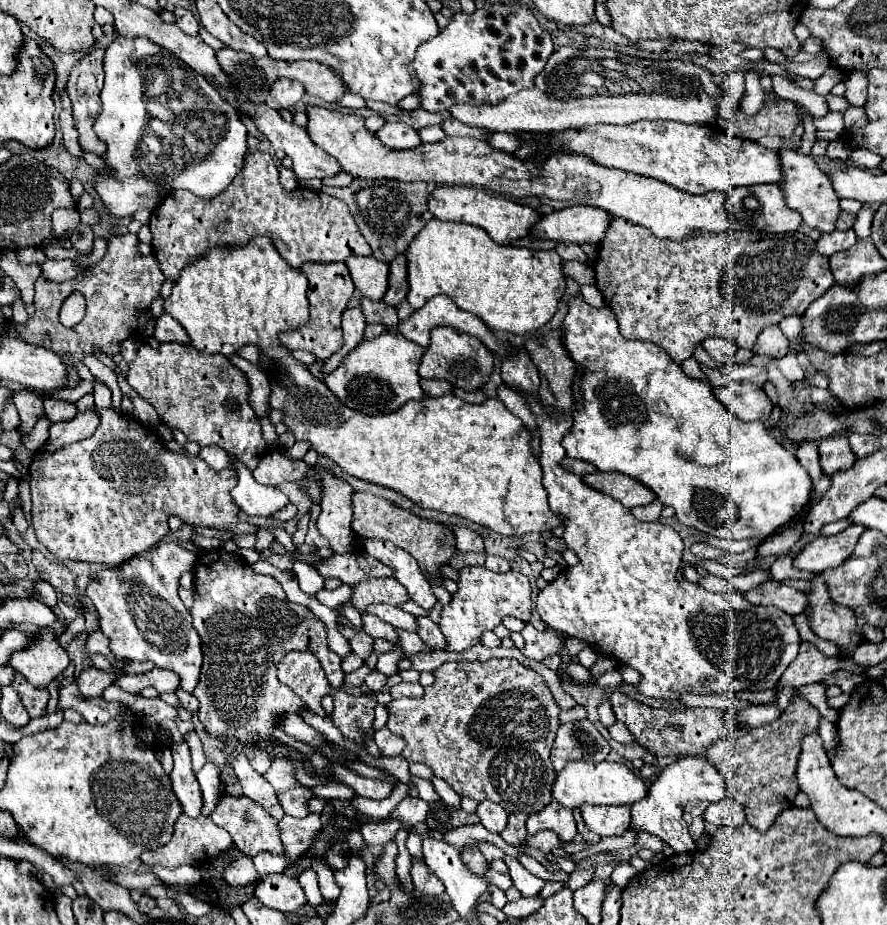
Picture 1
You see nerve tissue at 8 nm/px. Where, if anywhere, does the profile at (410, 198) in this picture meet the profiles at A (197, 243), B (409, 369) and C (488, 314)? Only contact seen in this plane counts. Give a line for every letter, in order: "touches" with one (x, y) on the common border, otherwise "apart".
A: touches (353, 218)
B: apart
C: touches (417, 235)

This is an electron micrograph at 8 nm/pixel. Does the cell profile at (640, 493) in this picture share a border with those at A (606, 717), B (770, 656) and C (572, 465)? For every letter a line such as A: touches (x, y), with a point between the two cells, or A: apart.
A: apart
B: touches (606, 494)
C: touches (591, 473)

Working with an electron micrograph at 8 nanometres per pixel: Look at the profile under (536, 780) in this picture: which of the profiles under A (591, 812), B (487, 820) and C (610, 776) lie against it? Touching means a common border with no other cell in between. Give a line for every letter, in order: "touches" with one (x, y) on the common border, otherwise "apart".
A: apart
B: touches (496, 803)
C: touches (553, 786)

